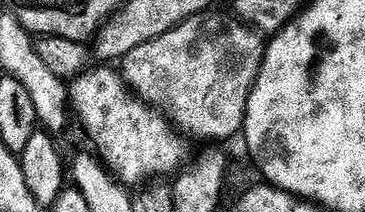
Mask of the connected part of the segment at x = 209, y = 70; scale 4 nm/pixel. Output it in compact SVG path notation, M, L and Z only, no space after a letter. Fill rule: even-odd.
M242 24L237 30L231 28L231 34L219 40L217 50L213 50L213 60L205 64L203 54L201 60L187 56L187 48L175 42L183 40L183 36L183 28L176 26L171 28L171 32L163 32L163 36L130 50L123 59L125 83L145 102L160 104L162 107L170 106L174 114L172 117L182 131L190 130L191 133L201 138L210 138L213 142L225 142L236 134L238 137L245 124L249 93L257 83L267 44L259 44L262 37L260 33L251 36L251 33L243 32ZM197 82L201 82L203 86L197 86Z

